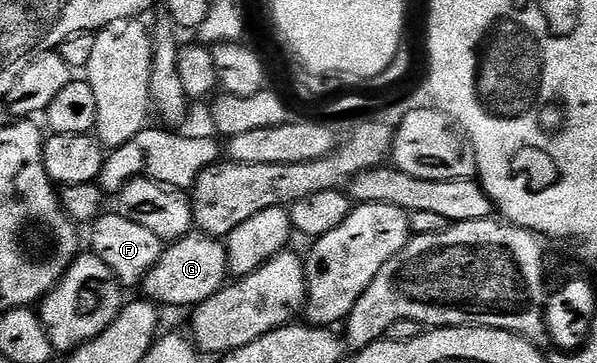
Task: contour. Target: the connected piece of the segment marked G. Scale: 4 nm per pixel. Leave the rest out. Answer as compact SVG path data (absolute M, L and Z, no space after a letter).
M193 230L165 247L155 266L144 275L143 295L157 306L169 304L172 308L192 310L196 305L206 302L206 298L218 294L229 276L227 247L217 237Z

